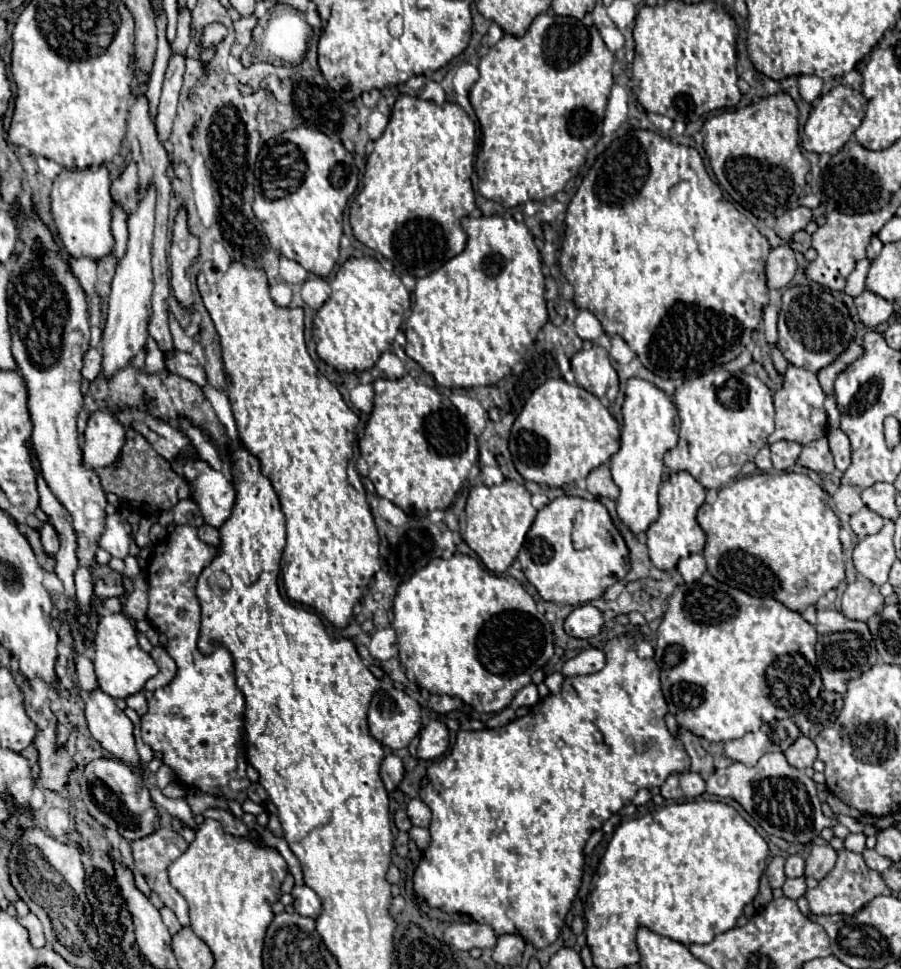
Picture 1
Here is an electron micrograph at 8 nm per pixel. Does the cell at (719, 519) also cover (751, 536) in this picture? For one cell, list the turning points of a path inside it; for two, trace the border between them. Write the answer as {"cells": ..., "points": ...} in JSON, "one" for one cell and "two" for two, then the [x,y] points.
{"cells":"one","points":[[730,530]]}

